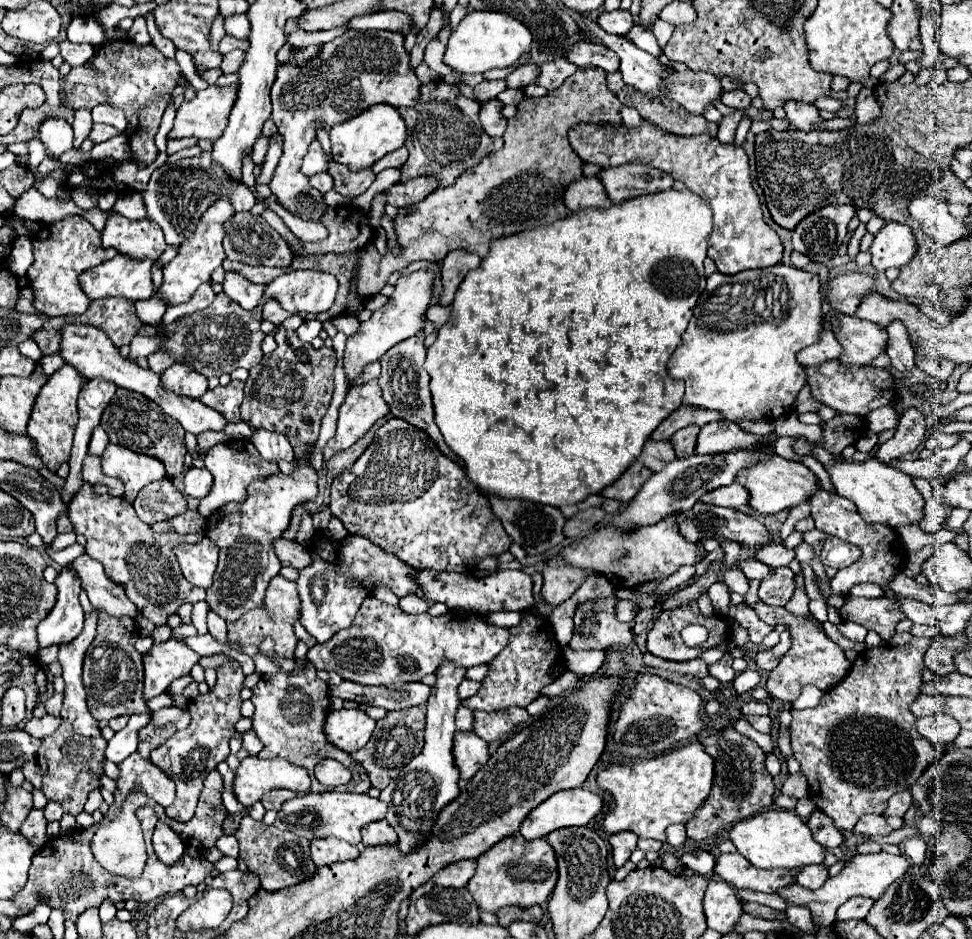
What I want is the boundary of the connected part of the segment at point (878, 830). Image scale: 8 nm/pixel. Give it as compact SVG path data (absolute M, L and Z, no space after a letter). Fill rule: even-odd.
M865 815L857 821L855 833L863 837L877 837L877 835L889 835L893 829L889 827L887 819L883 815Z

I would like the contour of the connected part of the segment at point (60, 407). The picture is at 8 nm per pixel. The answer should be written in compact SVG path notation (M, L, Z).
M65 363L59 371L55 371L49 377L47 385L41 389L41 393L33 405L27 433L35 441L35 449L49 469L57 471L61 463L69 461L73 429L77 423L77 397L79 397L79 391L85 387L85 383L87 383L87 377L81 375L73 365Z

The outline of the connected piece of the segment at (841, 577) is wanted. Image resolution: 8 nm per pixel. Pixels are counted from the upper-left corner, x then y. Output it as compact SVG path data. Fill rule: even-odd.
M829 491L815 493L815 497L809 499L809 505L811 505L811 515L815 519L817 529L821 529L823 533L835 535L843 541L849 541L853 545L859 545L861 551L863 551L859 561L855 561L847 569L837 571L837 575L831 579L831 589L833 589L835 595L845 597L853 585L865 583L865 581L877 583L885 589L885 585L893 577L893 573L902 570L902 563L905 562L905 549L901 545L899 535L891 527L887 527L883 523L867 523L861 517L861 513L857 511L853 501L849 501L845 497L839 497L835 493L829 493Z

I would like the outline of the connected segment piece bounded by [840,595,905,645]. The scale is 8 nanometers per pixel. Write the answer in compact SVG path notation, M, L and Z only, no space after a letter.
M847 595L840 609L840 615L843 621L859 623L867 629L877 631L886 645L889 645L893 639L897 623L905 619L905 613L901 611L899 601L887 595L877 599L857 599Z

